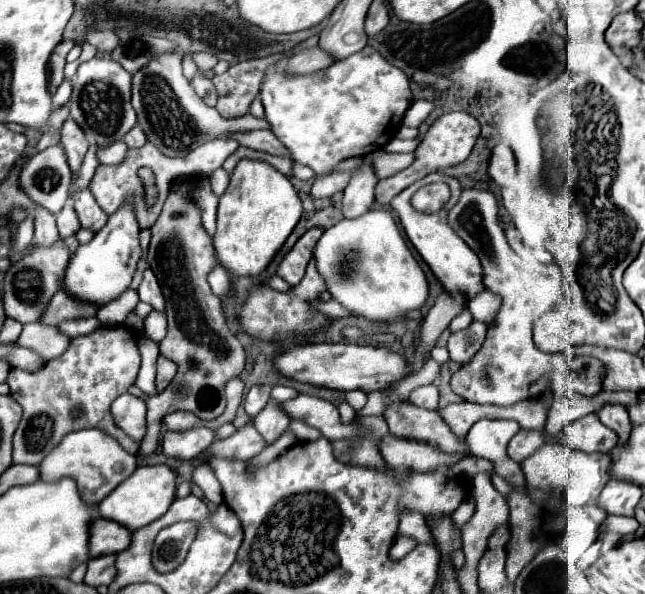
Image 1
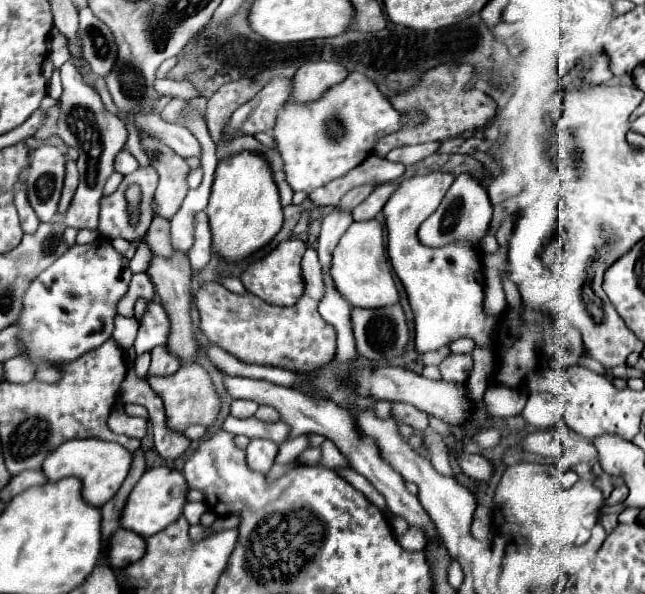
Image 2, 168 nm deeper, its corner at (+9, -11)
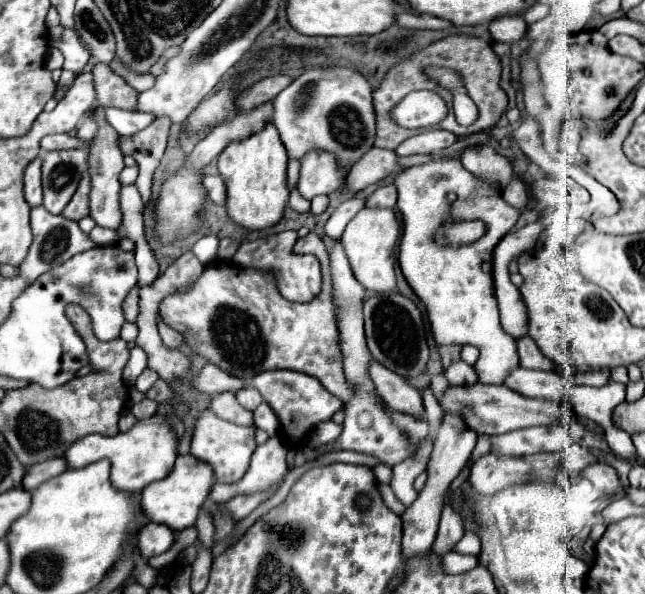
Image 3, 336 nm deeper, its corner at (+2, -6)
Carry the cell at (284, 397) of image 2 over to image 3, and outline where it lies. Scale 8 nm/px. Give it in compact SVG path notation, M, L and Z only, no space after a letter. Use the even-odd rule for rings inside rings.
M206 364L200 374L196 376L194 380L194 386L202 392L208 392L212 396L216 394L222 394L224 390L240 390L246 386L246 380L244 378L238 378L238 376L232 376L230 372L224 372L222 368L214 366L214 364Z

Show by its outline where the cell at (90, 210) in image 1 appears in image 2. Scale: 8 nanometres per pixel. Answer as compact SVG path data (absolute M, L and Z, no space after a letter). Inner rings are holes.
M67 61L59 67L61 71L61 81L63 81L63 95L61 95L61 113L57 121L57 135L71 147L79 149L79 187L77 193L69 205L69 211L63 215L65 227L75 227L75 229L97 229L99 223L99 201L103 197L103 185L107 177L113 173L113 161L115 155L125 147L127 143L127 129L121 119L111 115L103 103L101 97L95 89L83 83L77 67Z

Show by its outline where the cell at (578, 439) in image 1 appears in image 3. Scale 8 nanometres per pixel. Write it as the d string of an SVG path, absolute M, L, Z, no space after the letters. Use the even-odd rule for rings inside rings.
M550 424L550 426L530 426L512 430L508 434L492 436L492 452L504 454L504 456L528 456L538 452L560 452L570 444L576 444L570 430L562 424Z

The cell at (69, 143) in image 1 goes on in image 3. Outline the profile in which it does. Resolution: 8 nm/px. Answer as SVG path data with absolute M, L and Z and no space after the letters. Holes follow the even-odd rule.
M84 172L84 178L80 178L78 190L74 192L68 206L62 210L62 216L68 220L80 220L88 216L88 192L90 192L90 176Z

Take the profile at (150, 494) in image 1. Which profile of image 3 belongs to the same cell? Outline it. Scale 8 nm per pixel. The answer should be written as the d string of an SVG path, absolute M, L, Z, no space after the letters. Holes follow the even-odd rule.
M178 456L172 472L162 478L152 482L148 488L142 490L140 494L140 504L142 504L142 514L148 522L160 522L166 524L170 530L180 532L196 522L200 506L206 502L208 492L214 484L214 474L212 468L194 456Z

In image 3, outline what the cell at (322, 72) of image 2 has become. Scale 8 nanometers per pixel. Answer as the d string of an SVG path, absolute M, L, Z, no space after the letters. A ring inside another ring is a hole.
M326 66L326 68L312 68L300 74L288 88L284 88L276 100L274 100L274 118L272 124L278 128L280 138L288 150L290 156L302 158L308 150L328 150L334 152L344 166L352 166L360 160L364 152L368 152L374 144L376 136L376 114L372 106L372 88L366 82L366 78L352 70L352 68L340 68L340 66Z

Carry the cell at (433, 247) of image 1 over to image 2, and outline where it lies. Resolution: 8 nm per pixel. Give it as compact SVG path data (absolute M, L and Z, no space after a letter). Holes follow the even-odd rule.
M439 171L403 179L383 207L389 233L387 253L415 315L415 349L419 353L435 351L461 337L473 339L479 347L495 349L495 337L499 331L499 319L487 315L483 307L485 269L481 252L465 241L445 247L425 247L417 237L419 225L435 213L453 179L451 173Z

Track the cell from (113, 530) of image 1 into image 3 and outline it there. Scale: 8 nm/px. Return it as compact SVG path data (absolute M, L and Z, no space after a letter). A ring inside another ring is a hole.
M148 522L136 534L136 548L144 560L166 552L172 546L172 542L174 542L174 532L164 524Z

